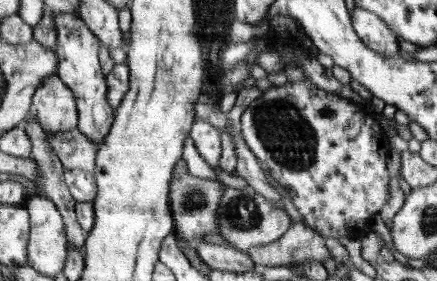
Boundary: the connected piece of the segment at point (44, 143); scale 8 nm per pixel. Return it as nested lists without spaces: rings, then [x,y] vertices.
[[[30,114],[25,117],[25,120],[23,120],[20,126],[29,135],[32,144],[32,154],[30,157],[33,158],[40,167],[42,180],[39,181],[38,184],[41,188],[41,193],[47,199],[51,199],[52,202],[56,204],[56,207],[59,209],[59,213],[63,216],[64,223],[67,227],[67,243],[73,243],[75,247],[83,248],[83,246],[85,246],[87,236],[80,228],[76,218],[75,206],[77,203],[70,194],[68,185],[64,182],[66,169],[62,166],[56,152],[53,151],[51,143],[47,141],[46,130],[43,130],[43,127],[39,124],[39,121],[31,117]]]

